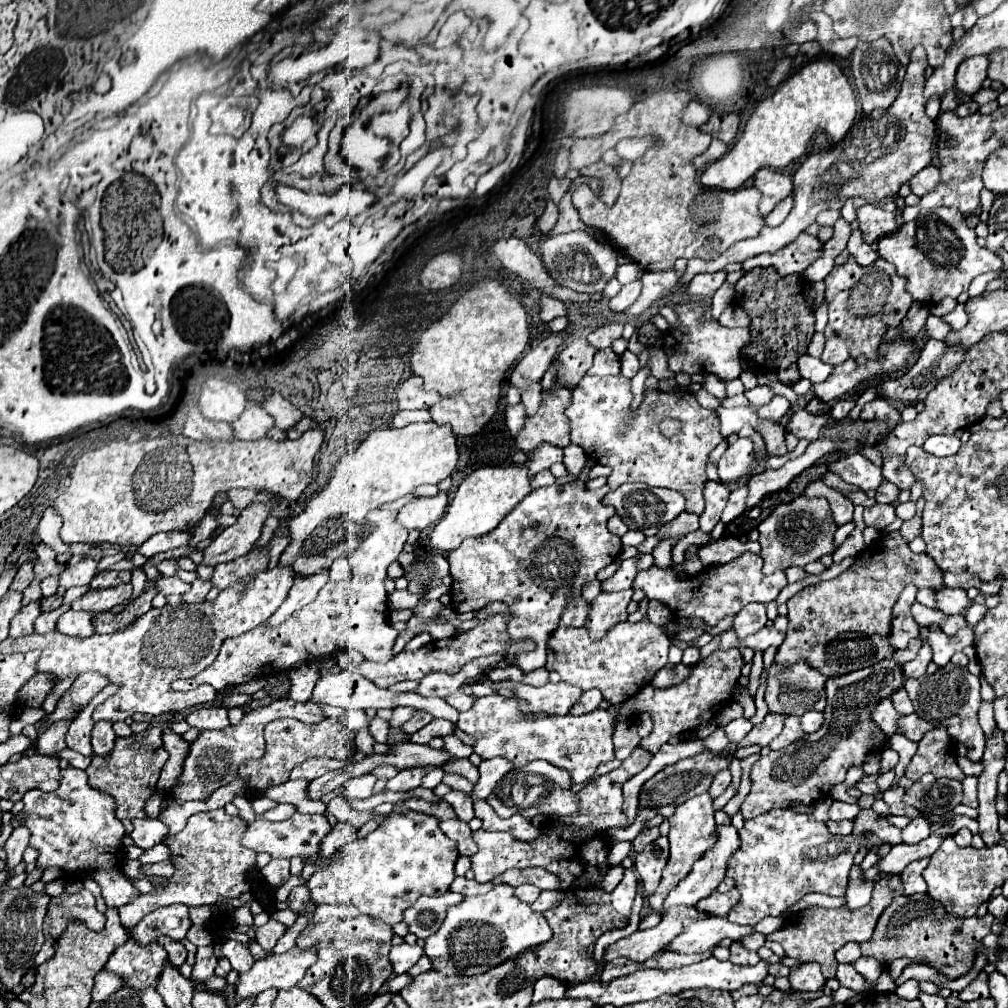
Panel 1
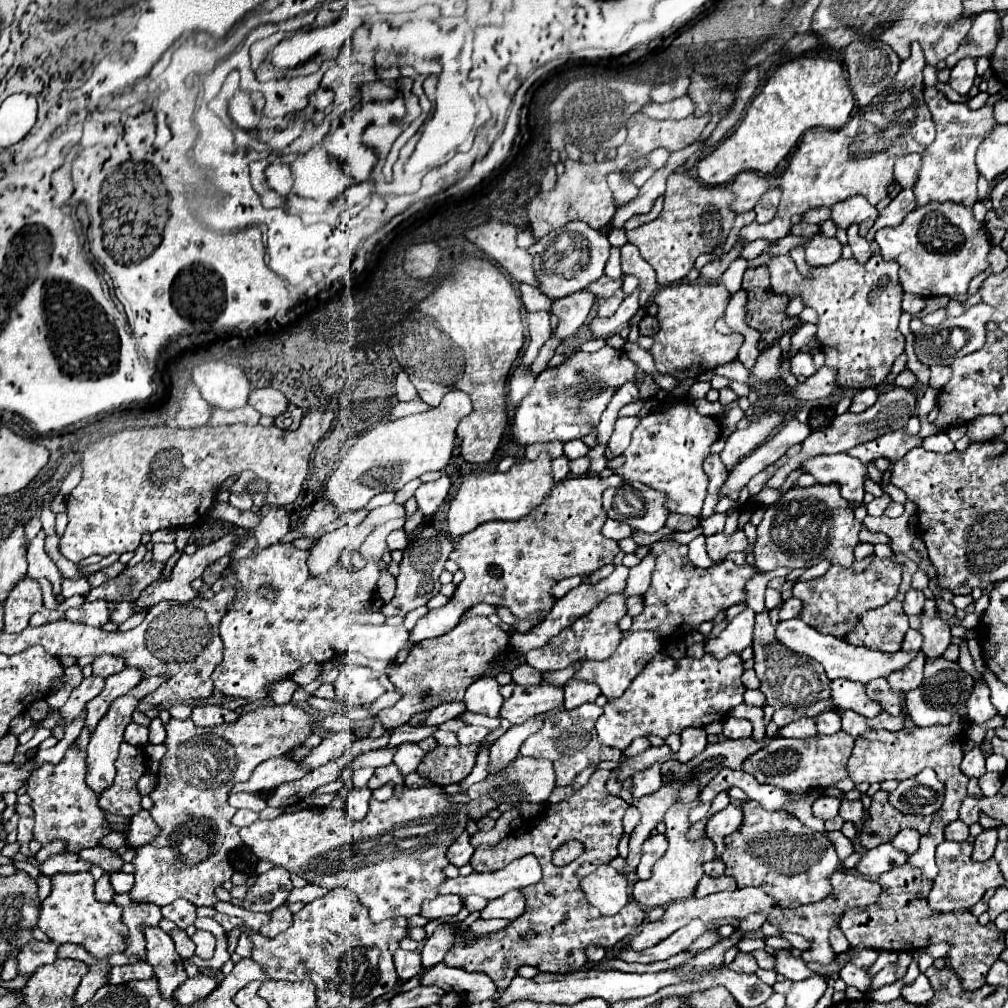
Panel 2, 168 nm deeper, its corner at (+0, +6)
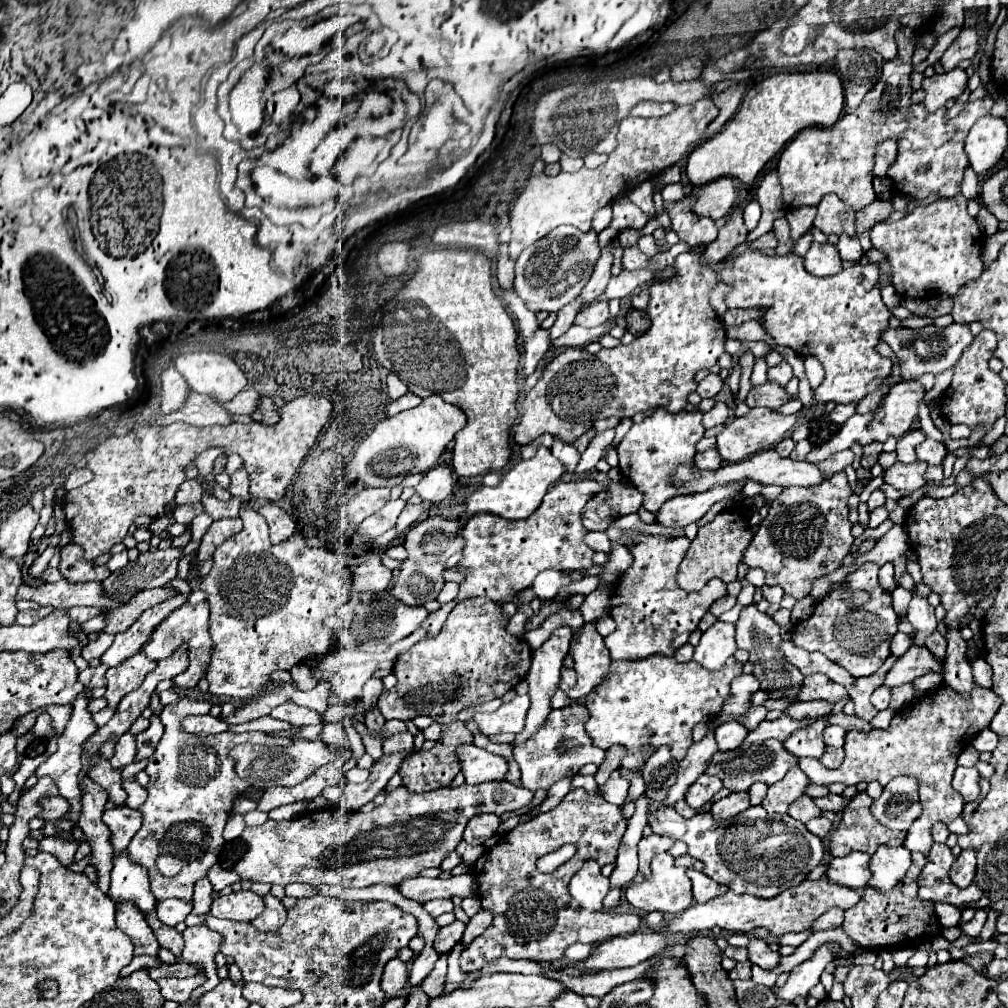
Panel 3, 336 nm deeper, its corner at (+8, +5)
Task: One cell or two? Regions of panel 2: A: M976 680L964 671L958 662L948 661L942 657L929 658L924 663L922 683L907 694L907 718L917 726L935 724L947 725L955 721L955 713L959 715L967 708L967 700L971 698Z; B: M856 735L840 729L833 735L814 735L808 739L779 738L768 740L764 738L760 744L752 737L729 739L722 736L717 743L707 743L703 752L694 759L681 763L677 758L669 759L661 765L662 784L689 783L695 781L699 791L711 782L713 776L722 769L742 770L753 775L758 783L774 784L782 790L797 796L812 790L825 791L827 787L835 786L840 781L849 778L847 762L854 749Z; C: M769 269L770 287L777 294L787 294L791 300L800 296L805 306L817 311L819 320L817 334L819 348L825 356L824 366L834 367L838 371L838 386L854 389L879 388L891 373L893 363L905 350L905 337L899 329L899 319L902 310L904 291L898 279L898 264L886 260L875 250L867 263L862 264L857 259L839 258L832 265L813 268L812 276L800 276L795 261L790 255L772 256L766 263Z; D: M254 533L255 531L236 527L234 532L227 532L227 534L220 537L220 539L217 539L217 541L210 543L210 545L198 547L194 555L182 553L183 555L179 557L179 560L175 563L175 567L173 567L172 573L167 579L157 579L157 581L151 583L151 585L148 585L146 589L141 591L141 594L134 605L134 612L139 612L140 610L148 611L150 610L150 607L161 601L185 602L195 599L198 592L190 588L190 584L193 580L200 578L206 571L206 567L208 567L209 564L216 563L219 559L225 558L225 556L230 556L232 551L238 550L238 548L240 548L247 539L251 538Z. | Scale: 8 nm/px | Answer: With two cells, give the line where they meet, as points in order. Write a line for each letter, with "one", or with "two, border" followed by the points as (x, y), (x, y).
A: one
B: two, border (768, 740), (766, 744), (751, 753), (742, 762), (742, 769)
C: one
D: one

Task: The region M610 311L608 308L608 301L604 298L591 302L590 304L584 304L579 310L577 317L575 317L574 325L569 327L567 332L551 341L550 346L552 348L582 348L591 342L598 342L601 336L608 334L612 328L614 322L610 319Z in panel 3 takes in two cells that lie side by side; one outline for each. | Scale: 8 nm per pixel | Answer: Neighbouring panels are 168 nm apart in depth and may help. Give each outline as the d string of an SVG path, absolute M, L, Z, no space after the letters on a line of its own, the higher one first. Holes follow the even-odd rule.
M604 298L584 304L575 317L574 325L585 328L599 327L610 321L608 301Z
M613 320L601 324L599 327L585 328L578 325L571 325L567 332L551 341L552 348L582 348L591 342L598 342L601 336L608 334L612 328Z

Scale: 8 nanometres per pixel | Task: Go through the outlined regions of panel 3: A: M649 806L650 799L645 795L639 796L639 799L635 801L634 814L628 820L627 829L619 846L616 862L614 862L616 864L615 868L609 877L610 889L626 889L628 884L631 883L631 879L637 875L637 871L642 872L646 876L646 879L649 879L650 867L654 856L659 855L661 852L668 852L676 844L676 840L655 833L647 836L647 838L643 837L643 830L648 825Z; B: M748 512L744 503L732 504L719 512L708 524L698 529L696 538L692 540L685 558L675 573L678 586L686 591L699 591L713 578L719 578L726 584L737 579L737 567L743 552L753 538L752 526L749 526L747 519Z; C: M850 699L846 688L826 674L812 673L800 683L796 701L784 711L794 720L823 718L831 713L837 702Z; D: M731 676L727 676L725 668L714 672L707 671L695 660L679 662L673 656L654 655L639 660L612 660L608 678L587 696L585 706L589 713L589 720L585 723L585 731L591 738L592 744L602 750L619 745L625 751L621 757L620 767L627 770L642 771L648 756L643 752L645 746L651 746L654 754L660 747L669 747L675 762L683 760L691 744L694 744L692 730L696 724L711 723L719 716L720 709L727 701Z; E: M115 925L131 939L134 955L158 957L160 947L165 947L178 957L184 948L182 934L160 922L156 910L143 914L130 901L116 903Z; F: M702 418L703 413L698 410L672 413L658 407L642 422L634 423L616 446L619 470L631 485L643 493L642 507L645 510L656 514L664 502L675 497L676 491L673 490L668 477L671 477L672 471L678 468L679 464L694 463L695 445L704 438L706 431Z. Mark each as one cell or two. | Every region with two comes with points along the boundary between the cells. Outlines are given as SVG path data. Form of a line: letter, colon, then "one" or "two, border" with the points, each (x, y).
A: two, border (642, 836), (637, 845), (638, 870)
B: one
C: two, border (796, 701), (826, 699), (835, 703)
D: one
E: two, border (146, 915), (145, 921), (160, 946)
F: one

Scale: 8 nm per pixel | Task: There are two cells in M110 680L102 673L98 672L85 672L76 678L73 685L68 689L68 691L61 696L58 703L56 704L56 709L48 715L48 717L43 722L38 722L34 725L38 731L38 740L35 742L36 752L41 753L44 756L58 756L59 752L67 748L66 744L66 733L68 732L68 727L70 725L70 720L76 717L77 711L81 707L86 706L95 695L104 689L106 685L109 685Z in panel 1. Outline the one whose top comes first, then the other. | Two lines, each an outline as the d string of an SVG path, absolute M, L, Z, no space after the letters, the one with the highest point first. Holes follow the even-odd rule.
M85 672L79 675L68 691L61 696L55 711L48 715L44 723L38 722L34 725L38 734L43 733L50 724L57 721L74 719L77 711L86 706L101 689L109 685L109 682L106 676L98 672Z
M70 720L57 721L50 724L35 742L36 752L44 756L58 756L59 752L67 748L66 733Z

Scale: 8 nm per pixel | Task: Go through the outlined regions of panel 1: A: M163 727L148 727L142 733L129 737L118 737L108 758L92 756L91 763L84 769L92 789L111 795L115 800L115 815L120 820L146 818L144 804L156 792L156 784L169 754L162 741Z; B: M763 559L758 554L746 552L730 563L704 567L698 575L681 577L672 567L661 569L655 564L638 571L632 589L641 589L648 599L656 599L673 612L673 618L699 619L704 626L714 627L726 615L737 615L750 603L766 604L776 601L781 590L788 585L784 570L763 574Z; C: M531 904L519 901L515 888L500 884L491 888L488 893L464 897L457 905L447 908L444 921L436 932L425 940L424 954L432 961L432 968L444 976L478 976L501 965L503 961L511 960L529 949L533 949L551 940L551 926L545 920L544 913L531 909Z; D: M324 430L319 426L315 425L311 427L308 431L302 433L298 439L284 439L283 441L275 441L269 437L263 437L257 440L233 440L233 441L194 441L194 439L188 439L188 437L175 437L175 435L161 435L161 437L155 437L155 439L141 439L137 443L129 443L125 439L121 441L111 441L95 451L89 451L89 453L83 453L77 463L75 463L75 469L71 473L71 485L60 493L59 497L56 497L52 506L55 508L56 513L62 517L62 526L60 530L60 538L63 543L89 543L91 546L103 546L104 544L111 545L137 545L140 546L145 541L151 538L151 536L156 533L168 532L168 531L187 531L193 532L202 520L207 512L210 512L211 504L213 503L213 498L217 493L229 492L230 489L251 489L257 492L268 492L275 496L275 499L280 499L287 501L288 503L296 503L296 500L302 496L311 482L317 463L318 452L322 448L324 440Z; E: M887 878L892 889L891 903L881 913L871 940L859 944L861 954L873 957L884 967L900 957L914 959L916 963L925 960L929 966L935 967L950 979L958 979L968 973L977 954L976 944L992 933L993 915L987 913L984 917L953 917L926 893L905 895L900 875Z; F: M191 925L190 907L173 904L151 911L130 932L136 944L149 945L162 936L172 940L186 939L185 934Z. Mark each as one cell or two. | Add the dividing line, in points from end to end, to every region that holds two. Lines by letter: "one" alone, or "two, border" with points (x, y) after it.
A: one
B: one
C: one
D: one
E: one
F: one

